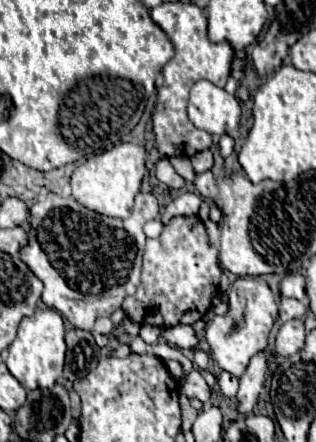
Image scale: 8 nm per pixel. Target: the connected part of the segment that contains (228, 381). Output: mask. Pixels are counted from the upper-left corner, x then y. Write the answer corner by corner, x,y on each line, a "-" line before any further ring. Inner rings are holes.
221,371
221,375
217,377
217,383
219,383
219,391
225,395
225,397
235,397
239,388
239,379
227,371

